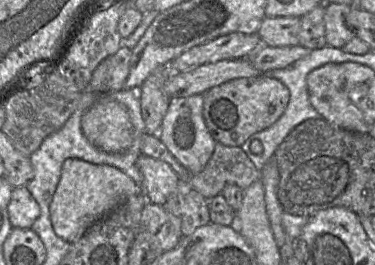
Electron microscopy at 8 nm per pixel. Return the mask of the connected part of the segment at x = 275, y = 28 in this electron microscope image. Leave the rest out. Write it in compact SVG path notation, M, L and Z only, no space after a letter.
M265 16L260 25L258 35L263 45L270 47L299 45L299 31L301 28L301 17Z

